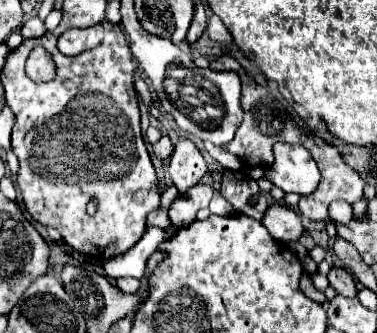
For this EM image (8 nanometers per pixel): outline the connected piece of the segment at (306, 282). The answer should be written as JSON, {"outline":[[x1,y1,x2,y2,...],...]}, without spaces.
{"outline":[[303,274,300,280,300,289,308,298,317,303,322,303,325,299,323,292,314,286,311,278,306,274]]}

